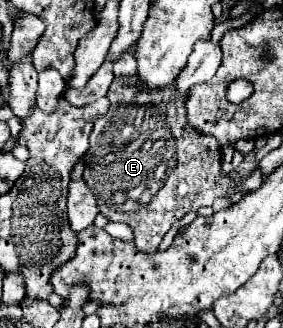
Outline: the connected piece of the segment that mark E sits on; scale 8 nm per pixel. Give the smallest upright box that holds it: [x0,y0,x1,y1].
[83,76,263,254]

